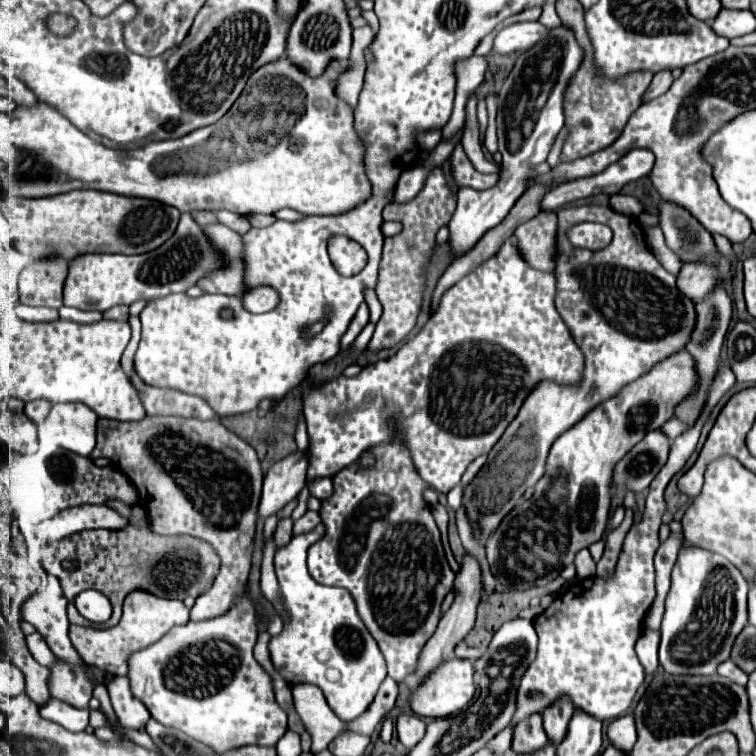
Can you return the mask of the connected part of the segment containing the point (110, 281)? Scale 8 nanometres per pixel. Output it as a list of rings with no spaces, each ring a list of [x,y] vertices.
[[[182,213],[178,231],[158,249],[146,255],[110,255],[90,253],[80,255],[70,263],[68,277],[64,283],[64,305],[92,311],[106,311],[114,305],[132,305],[140,299],[158,299],[170,293],[180,293],[192,287],[206,273],[222,265],[222,257],[212,253],[202,227],[194,223],[190,213]]]

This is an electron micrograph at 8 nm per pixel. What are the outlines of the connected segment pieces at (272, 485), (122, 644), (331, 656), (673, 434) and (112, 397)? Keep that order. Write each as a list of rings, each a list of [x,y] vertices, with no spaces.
[[[294,453],[278,461],[264,475],[262,499],[258,505],[258,519],[276,515],[286,503],[290,503],[304,487],[308,467],[308,455]]]
[[[132,591],[124,599],[124,613],[118,625],[110,629],[92,629],[92,627],[70,627],[70,639],[86,665],[106,671],[110,675],[128,675],[128,657],[150,643],[158,641],[168,629],[176,625],[186,625],[190,619],[188,607],[182,601],[162,599],[148,591]]]
[[[320,523],[308,533],[294,535],[292,541],[276,551],[274,565],[276,565],[276,575],[280,583],[280,603],[284,607],[284,615],[288,621],[284,621],[284,627],[278,635],[274,635],[268,643],[272,663],[276,671],[284,677],[288,685],[298,685],[298,683],[314,683],[324,691],[324,697],[330,705],[330,709],[344,721],[352,721],[358,715],[362,715],[370,703],[374,701],[382,681],[386,679],[386,665],[384,657],[374,641],[374,637],[368,633],[366,625],[356,613],[356,605],[352,595],[342,589],[342,587],[326,587],[320,585],[312,579],[312,575],[306,569],[306,551],[312,543],[316,543],[324,535],[324,525]]]
[[[672,417],[668,423],[664,423],[662,425],[662,431],[664,433],[668,433],[668,437],[670,439],[676,439],[680,433],[684,433],[688,429],[688,423],[684,423],[684,421],[680,421],[678,417]]]
[[[56,319],[50,323],[18,323],[18,369],[14,371],[14,397],[22,401],[46,399],[50,403],[84,403],[98,417],[116,421],[136,421],[144,417],[140,399],[120,369],[120,357],[130,341],[130,325],[124,321],[98,321],[98,323],[74,323]]]

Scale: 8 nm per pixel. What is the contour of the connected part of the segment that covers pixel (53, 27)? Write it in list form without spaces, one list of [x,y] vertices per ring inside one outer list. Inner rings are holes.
[[[54,13],[52,17],[48,17],[48,29],[56,35],[68,35],[72,33],[72,29],[76,29],[76,21],[72,21],[72,17],[68,15]]]

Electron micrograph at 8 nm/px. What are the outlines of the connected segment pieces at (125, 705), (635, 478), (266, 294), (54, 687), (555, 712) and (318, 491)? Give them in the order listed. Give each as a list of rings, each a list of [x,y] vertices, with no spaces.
[[[114,677],[106,687],[120,723],[128,729],[144,729],[150,719],[150,713],[146,705],[138,701],[138,697],[132,697],[128,677]]]
[[[650,431],[644,441],[624,455],[624,459],[614,469],[614,483],[624,483],[630,491],[638,493],[650,487],[652,479],[664,467],[670,453],[670,439],[660,431]]]
[[[266,287],[266,289],[252,289],[252,291],[244,293],[244,307],[250,313],[266,313],[266,311],[274,309],[276,303],[278,303],[278,295],[270,287]]]
[[[64,661],[54,665],[50,671],[50,695],[72,707],[88,709],[88,701],[92,697],[90,677],[80,669],[72,669]]]
[[[564,697],[562,701],[556,701],[556,705],[548,707],[542,713],[544,731],[546,731],[550,743],[560,745],[560,741],[564,741],[564,737],[568,733],[568,719],[572,719],[572,715],[574,715],[574,707],[568,701],[568,697]]]
[[[322,477],[322,479],[314,479],[312,483],[310,483],[310,493],[314,495],[314,497],[318,497],[320,501],[324,501],[324,499],[328,499],[330,495],[332,495],[332,481],[330,481],[330,477]]]

